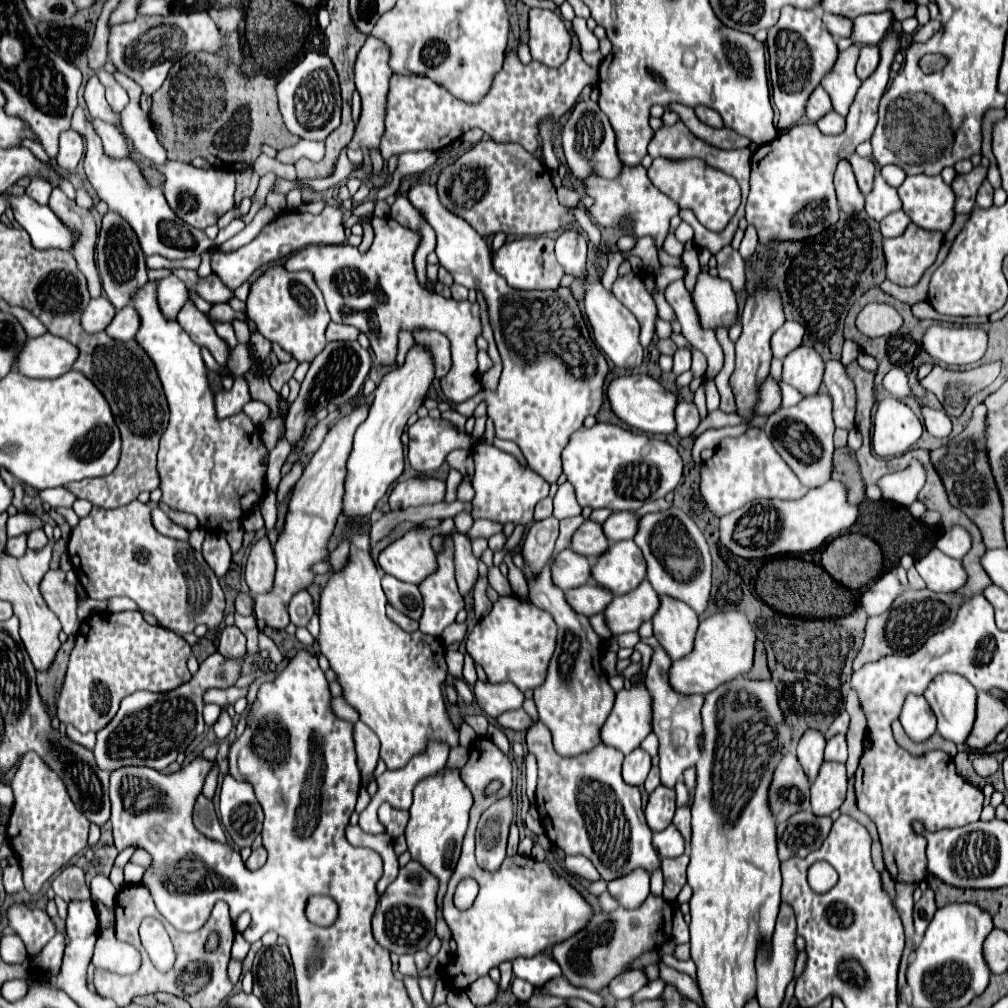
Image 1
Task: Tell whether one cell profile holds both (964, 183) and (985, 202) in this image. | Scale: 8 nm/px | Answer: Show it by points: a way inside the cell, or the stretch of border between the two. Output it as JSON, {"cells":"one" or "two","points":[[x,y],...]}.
{"cells":"two","points":[[976,207],[976,195],[978,194],[979,188],[982,185],[984,185],[984,183],[987,181]]}

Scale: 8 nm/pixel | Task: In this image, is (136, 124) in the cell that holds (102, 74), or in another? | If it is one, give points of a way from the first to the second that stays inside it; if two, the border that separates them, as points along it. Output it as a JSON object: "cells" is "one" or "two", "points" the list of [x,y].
{"cells":"two","points":[[114,74],[115,78],[117,79],[117,82],[119,82],[119,84],[127,91],[129,97],[129,103],[121,113]]}

